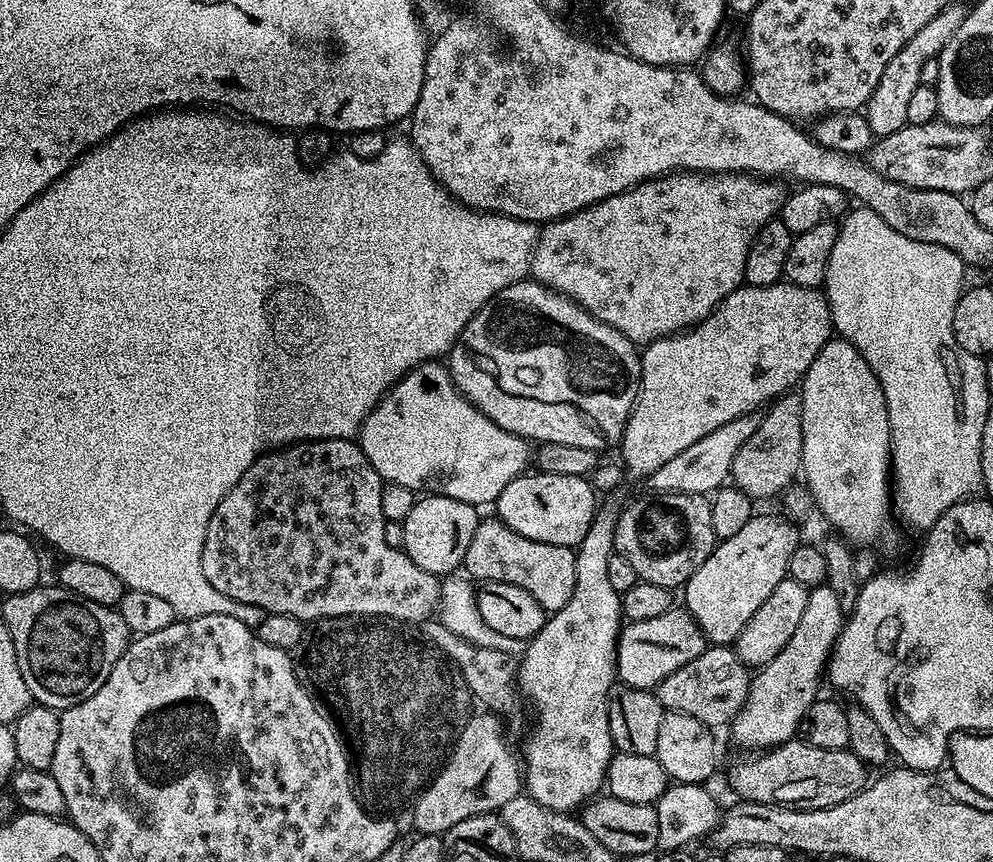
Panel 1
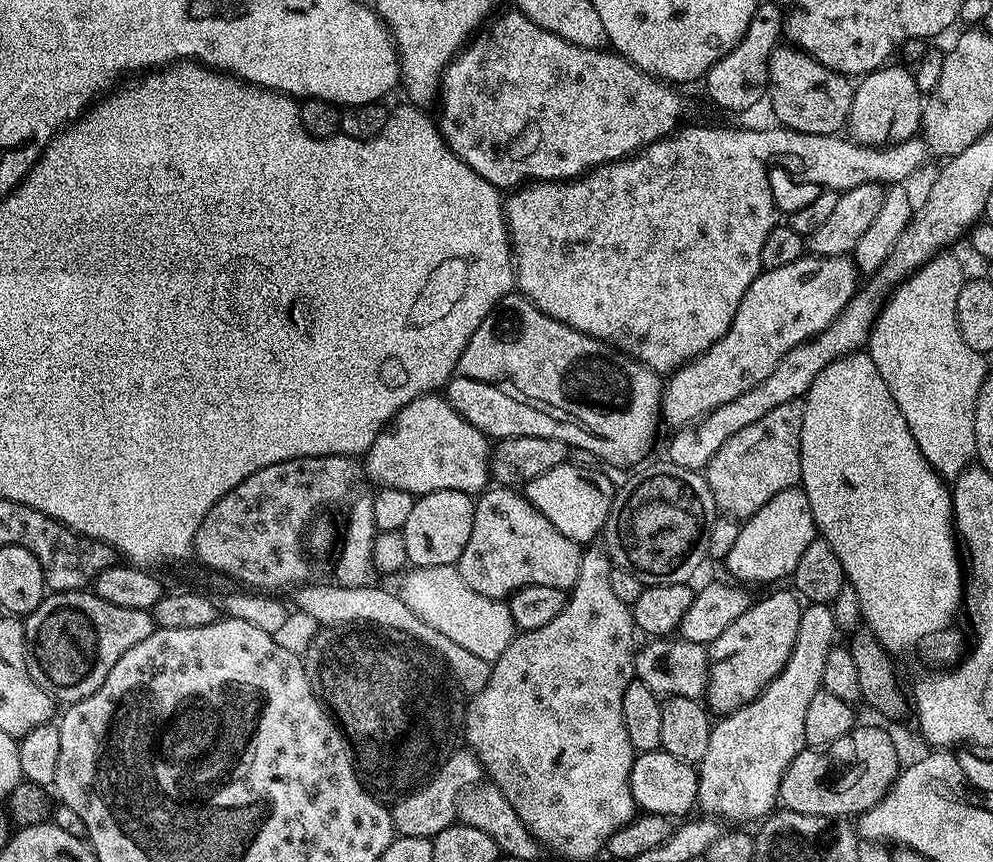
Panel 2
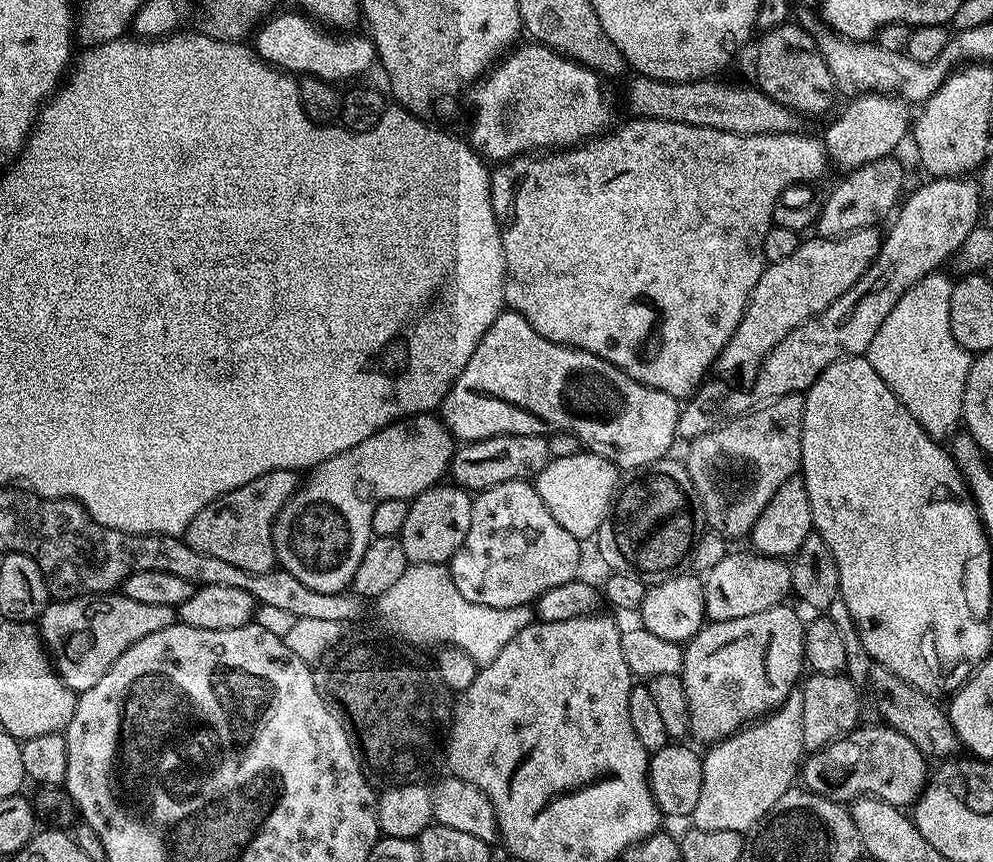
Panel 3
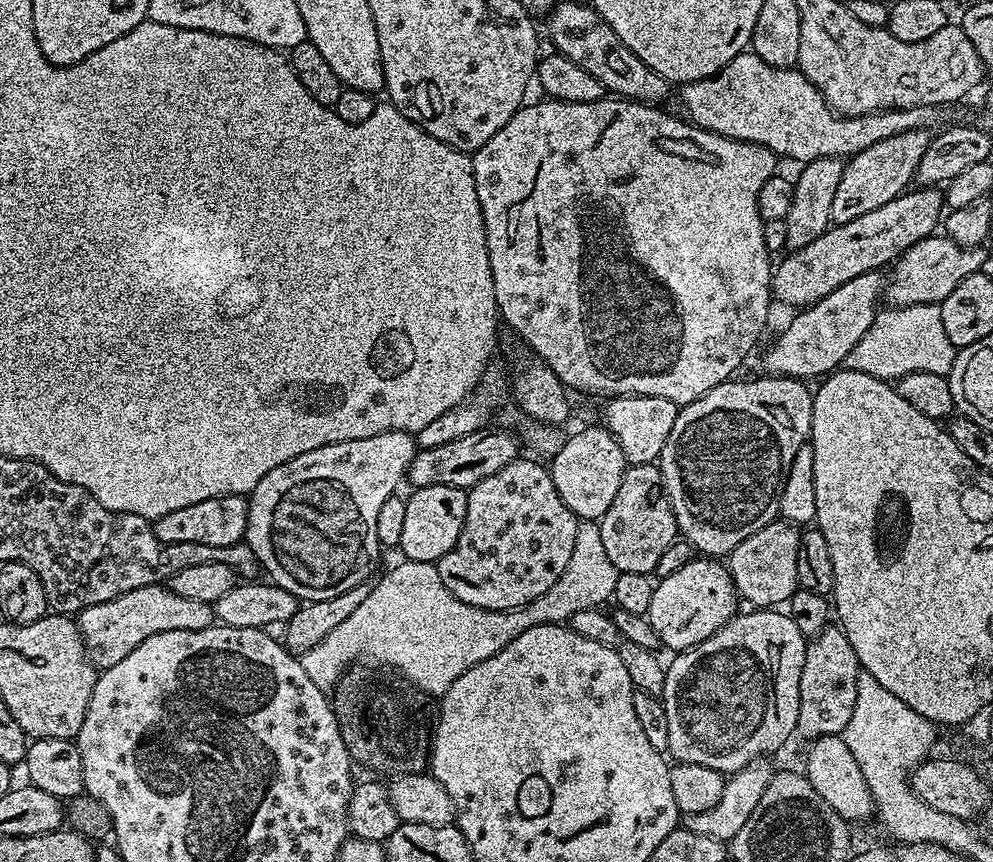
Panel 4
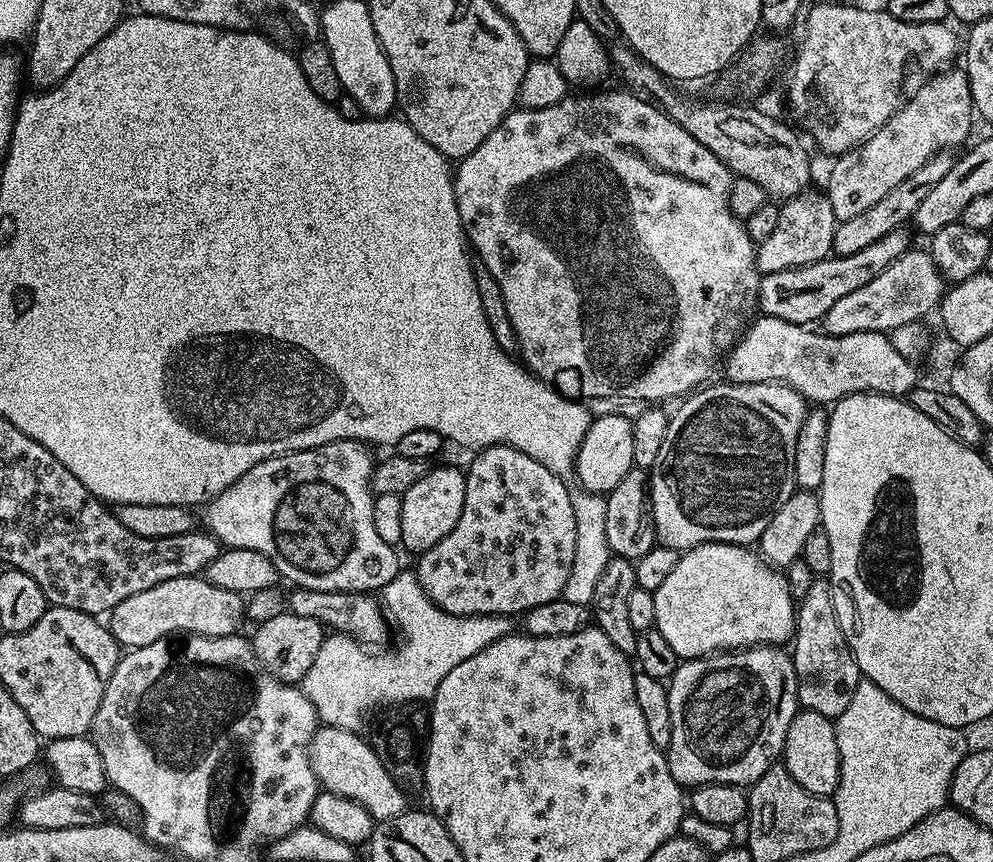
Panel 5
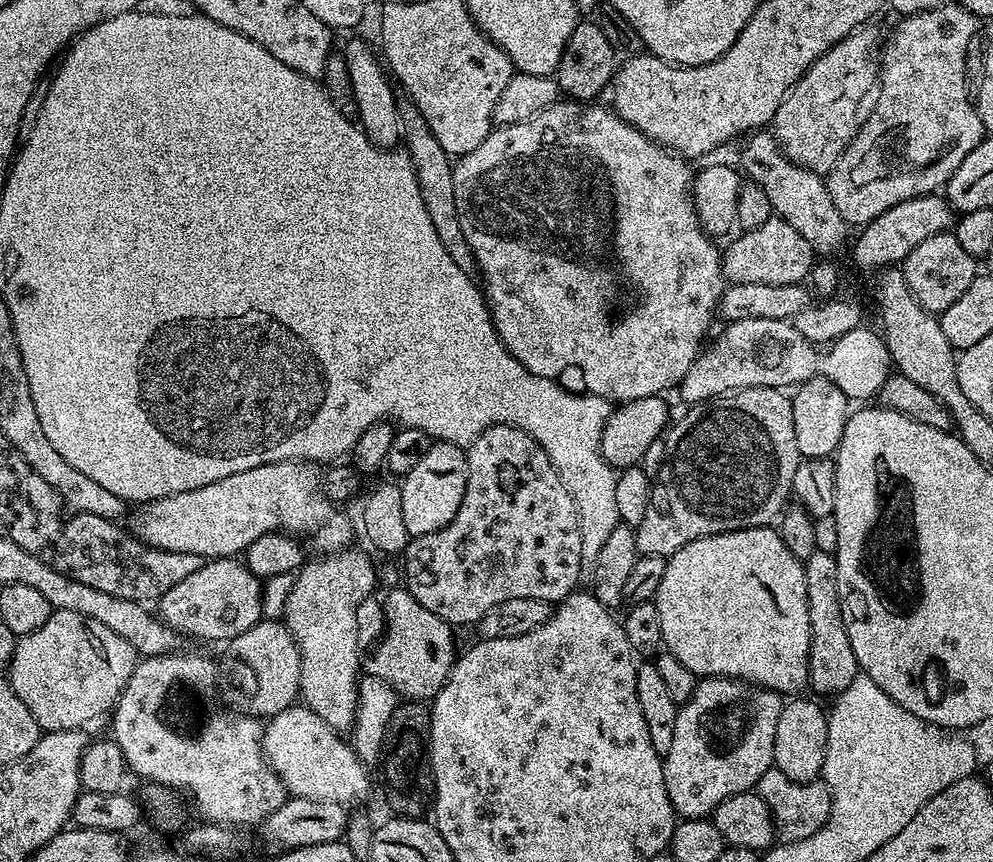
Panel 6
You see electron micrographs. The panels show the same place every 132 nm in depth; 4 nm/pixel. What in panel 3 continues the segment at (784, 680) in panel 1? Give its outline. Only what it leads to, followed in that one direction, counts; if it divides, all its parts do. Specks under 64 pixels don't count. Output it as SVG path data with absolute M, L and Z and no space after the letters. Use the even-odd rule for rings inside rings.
M793 694L788 697L786 703L769 719L761 728L756 728L753 732L749 730L741 731L739 734L707 749L703 757L704 777L702 778L702 794L698 794L698 806L694 806L690 817L691 827L698 830L734 830L744 834L749 828L753 828L786 794L788 788L793 787L795 778L798 776L798 769L802 764L802 757L806 749L802 738L802 702L799 695Z

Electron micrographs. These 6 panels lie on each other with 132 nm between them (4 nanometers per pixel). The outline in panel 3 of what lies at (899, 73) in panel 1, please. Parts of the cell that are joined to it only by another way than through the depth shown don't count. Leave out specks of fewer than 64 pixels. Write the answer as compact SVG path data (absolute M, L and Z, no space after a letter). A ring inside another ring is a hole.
M865 94L855 97L851 102L853 104L822 135L827 159L844 168L845 173L866 166L882 156L892 156L895 148L903 142L904 136L906 140L910 126L903 108L905 105L895 95Z

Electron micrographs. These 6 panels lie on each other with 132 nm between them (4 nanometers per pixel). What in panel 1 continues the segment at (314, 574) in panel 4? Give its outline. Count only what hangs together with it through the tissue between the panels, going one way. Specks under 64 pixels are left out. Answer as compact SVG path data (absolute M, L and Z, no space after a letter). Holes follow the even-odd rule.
M440 362L419 364L398 380L360 427L358 443L368 457L374 458L381 480L413 488L417 494L458 498L458 502L477 506L495 505L498 494L502 494L514 478L529 471L534 456L529 441L502 430L502 426L494 426L486 414L473 406L457 390L451 372Z

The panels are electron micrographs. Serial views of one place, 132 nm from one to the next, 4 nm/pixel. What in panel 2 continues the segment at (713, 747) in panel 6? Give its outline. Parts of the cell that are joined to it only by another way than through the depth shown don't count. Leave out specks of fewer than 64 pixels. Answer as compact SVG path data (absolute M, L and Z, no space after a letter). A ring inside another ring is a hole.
M795 591L772 592L769 596L757 599L741 616L734 618L714 642L707 645L708 659L708 690L706 707L709 713L717 717L729 716L734 710L749 704L773 678L784 668L784 663L794 650L794 638L798 638L798 622L802 611L802 600Z

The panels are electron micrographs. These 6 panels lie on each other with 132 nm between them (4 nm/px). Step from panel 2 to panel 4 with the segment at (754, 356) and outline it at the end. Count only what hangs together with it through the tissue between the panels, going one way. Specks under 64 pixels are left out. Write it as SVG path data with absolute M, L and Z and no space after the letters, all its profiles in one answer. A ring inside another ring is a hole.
M920 186L916 190L905 190L886 202L886 206L878 206L878 210L862 214L862 218L854 218L854 222L829 227L827 232L814 238L814 242L789 251L783 257L785 260L775 265L773 297L779 303L781 300L784 304L793 304L796 310L817 304L826 298L826 294L850 282L850 278L858 278L858 274L887 269L899 260L906 249L914 246L914 242L922 242L922 238L933 235L942 224L945 193L936 186Z

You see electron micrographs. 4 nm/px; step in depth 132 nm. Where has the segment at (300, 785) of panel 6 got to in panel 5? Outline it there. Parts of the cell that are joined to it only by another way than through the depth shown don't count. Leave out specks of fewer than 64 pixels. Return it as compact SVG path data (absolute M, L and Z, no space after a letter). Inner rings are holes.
M321 727L310 745L312 769L321 789L325 792L342 794L342 798L350 798L366 810L370 810L373 821L389 820L398 814L409 811L409 797L405 789L400 787L394 778L382 766L376 751L372 749L367 739L355 732L347 732L344 728ZM405 796L405 797L404 797Z

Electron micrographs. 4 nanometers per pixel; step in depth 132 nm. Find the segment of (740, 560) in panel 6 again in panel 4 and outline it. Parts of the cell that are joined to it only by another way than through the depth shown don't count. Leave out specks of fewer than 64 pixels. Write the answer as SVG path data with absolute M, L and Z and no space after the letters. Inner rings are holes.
M697 558L657 583L654 598L650 598L647 618L654 626L661 645L678 653L714 635L722 625L737 615L736 604L736 587L732 584L727 567L716 558Z

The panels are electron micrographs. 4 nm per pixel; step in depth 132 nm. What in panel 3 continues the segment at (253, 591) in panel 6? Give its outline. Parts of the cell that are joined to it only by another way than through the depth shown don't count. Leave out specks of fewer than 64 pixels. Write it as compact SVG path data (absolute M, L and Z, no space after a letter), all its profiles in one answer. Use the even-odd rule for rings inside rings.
M97 594L49 603L38 618L38 631L41 641L50 649L56 671L79 694L90 690L134 642L146 638L146 634L154 634L154 630L166 630L177 620L177 609L170 606L136 602L123 594Z

